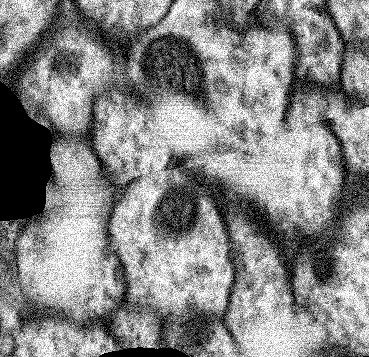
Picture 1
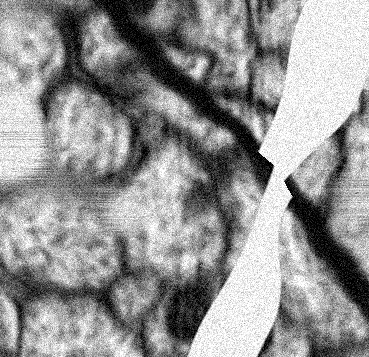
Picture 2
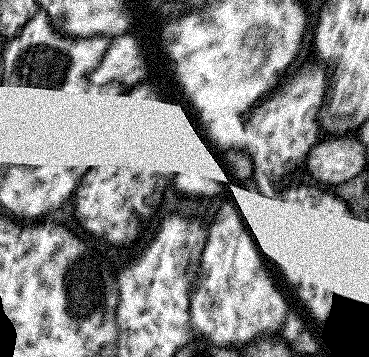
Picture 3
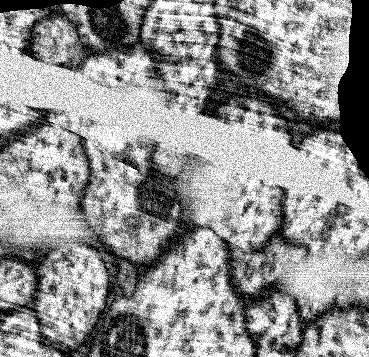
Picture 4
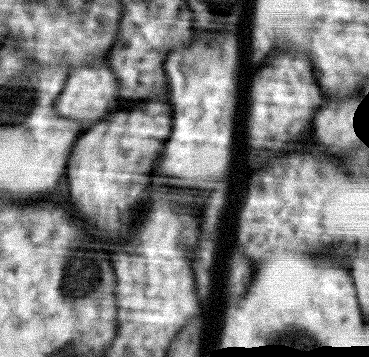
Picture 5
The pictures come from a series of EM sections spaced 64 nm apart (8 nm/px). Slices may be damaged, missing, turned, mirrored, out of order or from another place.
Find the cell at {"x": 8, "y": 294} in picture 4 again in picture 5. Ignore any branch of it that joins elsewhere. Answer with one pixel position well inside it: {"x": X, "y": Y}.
{"x": 344, "y": 124}

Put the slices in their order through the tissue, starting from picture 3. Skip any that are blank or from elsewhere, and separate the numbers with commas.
3, 5, 2, 4, 1

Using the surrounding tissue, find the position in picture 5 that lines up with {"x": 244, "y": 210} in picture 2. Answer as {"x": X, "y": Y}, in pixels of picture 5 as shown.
{"x": 173, "y": 252}

